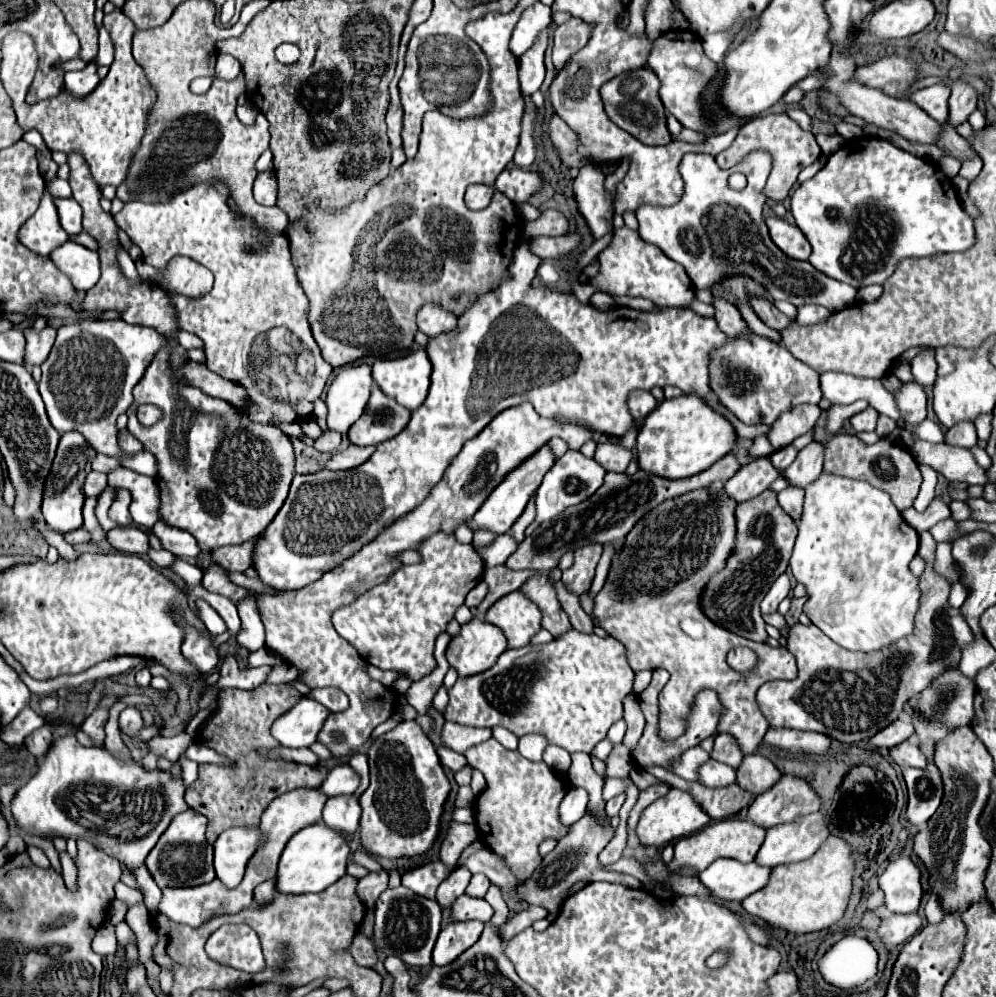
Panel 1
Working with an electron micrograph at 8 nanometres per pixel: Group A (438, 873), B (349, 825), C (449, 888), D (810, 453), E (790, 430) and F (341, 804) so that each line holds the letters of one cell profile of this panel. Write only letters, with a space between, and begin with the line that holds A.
A
B F
C
D
E

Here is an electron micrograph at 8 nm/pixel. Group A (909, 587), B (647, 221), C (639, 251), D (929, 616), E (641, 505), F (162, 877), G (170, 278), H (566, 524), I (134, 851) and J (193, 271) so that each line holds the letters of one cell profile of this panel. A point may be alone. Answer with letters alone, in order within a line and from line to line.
A
B
C
D
E H
F
G J
I

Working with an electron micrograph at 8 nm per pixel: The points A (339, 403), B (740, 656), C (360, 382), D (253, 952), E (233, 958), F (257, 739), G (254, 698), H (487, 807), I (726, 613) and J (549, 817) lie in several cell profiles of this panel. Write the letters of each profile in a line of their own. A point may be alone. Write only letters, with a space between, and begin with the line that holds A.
A C
B
D E
F G
H J
I

